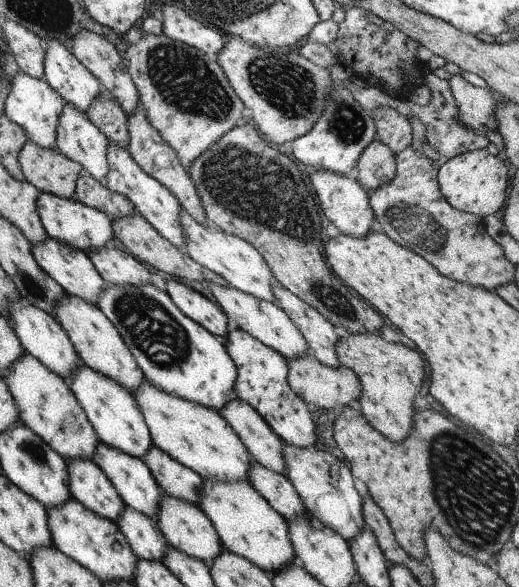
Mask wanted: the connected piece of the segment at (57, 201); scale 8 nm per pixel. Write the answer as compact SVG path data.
M39 192L35 206L45 234L59 243L65 243L67 247L87 253L105 247L114 238L111 221L101 211L87 207L79 201Z

